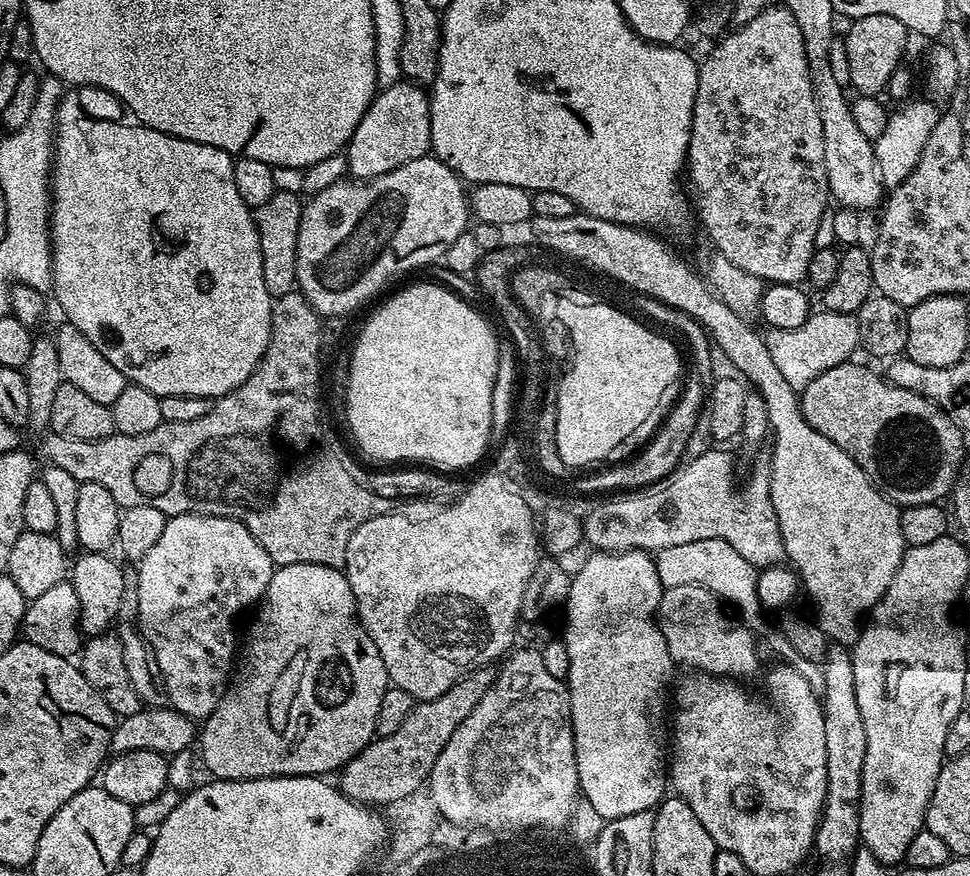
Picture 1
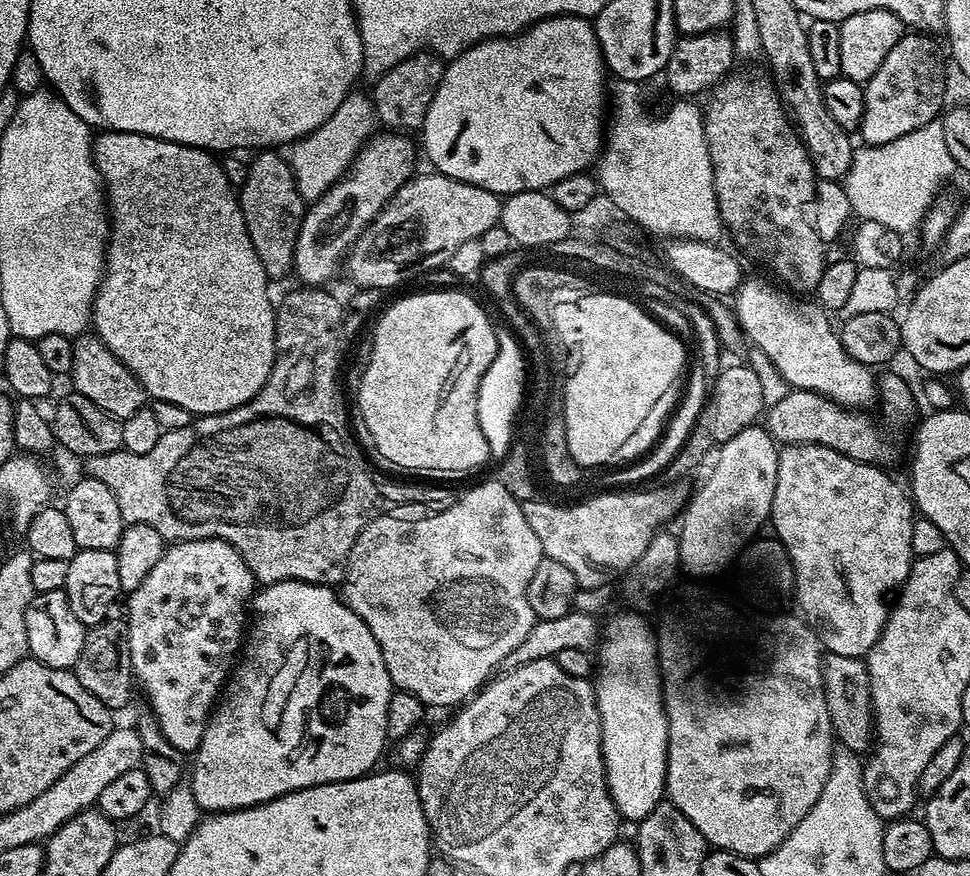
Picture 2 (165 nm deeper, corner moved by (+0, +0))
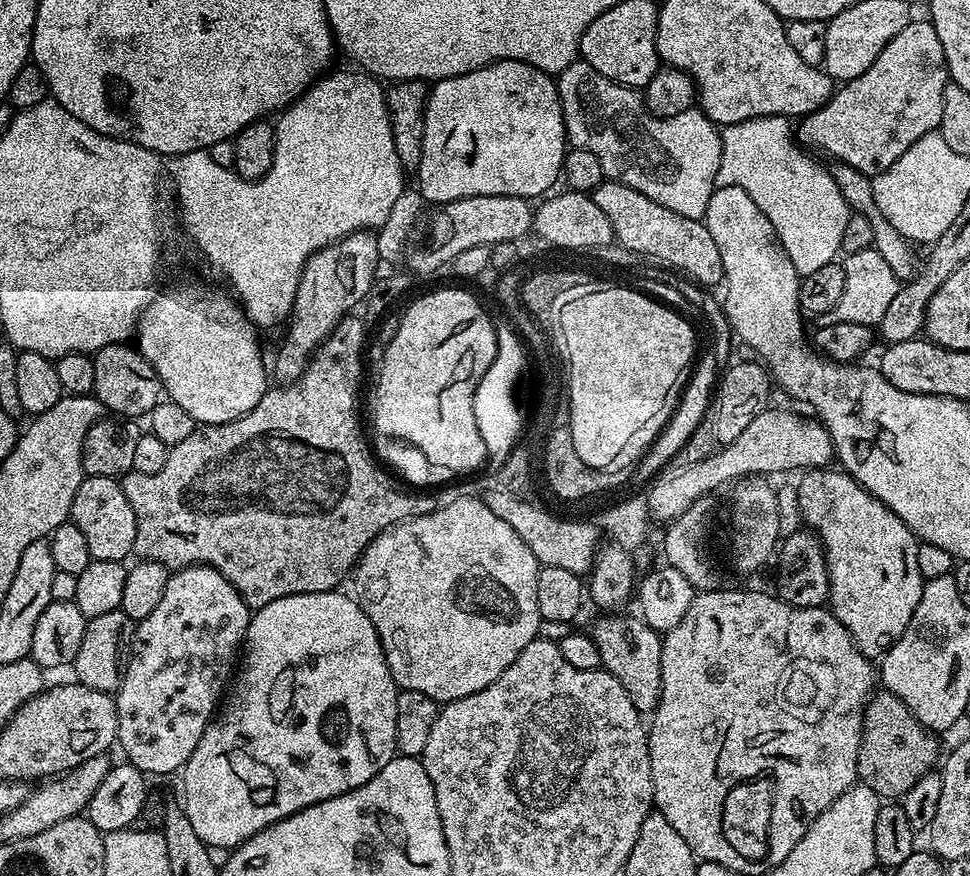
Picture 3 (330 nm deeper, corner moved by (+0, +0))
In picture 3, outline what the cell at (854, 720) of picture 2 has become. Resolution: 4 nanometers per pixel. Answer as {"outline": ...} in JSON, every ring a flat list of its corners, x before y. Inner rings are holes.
{"outline":[[887,690,877,691,864,708,856,771,859,783,870,786,878,797,902,798,918,778,937,767,941,756,940,744,936,740,939,740,937,733,920,725,902,698]]}

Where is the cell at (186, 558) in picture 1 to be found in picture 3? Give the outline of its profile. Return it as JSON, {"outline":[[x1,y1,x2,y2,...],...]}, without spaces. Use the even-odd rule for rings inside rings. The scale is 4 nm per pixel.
{"outline":[[191,564,169,575,158,606,136,624,128,669,119,692,114,696,118,714,116,739,128,755,125,756,127,763,133,764,139,772,153,772,156,776,179,773,183,769,190,754,194,754,194,746,198,746,198,738,202,738,209,720,217,711,218,701,230,680,228,667,231,664,233,667,241,651,249,619,250,609,236,587,209,564]]}

